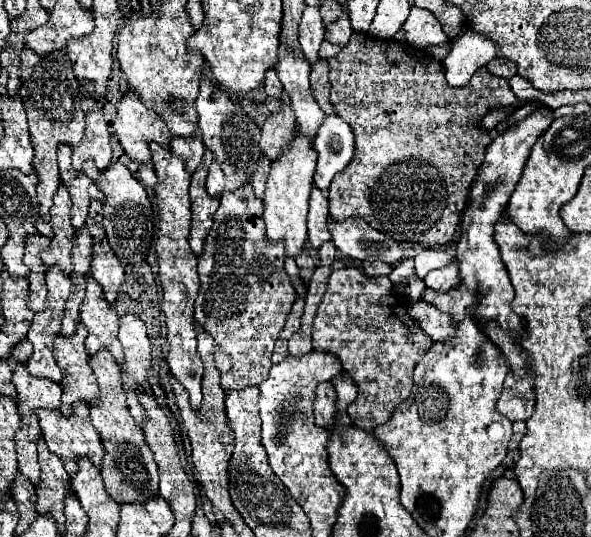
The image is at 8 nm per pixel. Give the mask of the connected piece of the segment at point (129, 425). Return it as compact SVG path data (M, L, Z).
M99 349L95 355L89 357L89 365L99 385L99 397L89 405L89 419L93 427L99 431L103 441L103 461L101 461L101 477L105 483L105 491L117 503L143 503L155 497L159 491L159 475L157 465L153 461L153 453L145 443L141 427L133 421L129 407L125 403L125 391L121 387L119 375L121 367L113 359L107 349Z

